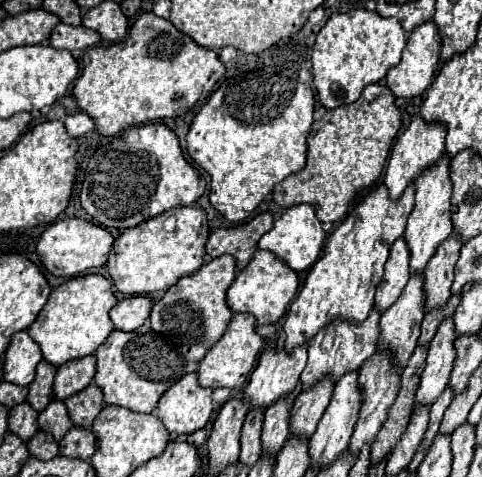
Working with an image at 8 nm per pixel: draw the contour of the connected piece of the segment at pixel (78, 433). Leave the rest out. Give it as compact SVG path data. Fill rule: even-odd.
M74 426L62 440L60 440L60 454L68 458L90 460L96 450L96 438L92 430Z

